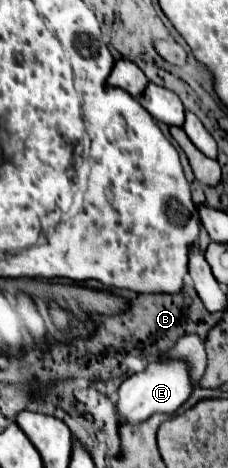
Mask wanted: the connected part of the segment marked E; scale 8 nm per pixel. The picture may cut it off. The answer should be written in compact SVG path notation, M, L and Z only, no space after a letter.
M162 360L162 362L148 364L148 368L144 372L132 374L118 388L118 394L116 394L116 400L114 400L118 422L128 424L128 426L138 426L154 414L174 414L182 406L182 402L190 396L192 388L194 386L190 382L188 368L186 368L184 362Z

